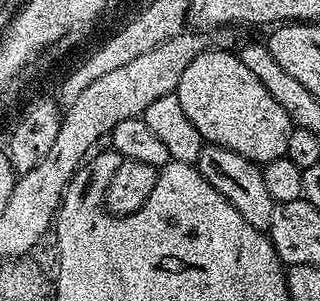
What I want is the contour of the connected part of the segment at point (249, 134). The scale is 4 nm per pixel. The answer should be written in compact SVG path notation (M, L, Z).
M213 47L191 59L187 71L183 71L183 79L179 79L176 94L179 103L183 103L183 111L187 111L187 119L195 123L208 144L222 145L258 163L288 154L291 122L287 111L243 67L236 52L224 53Z

